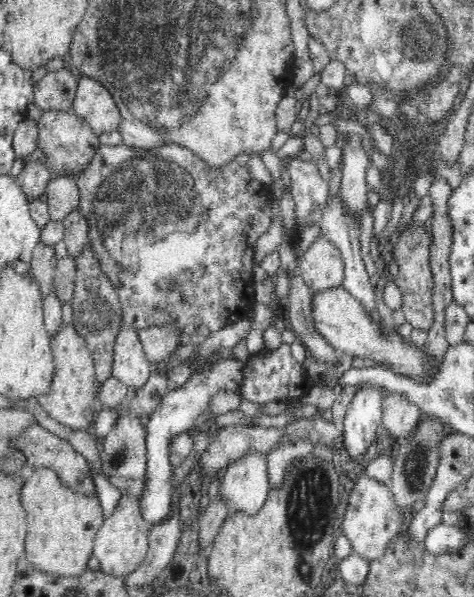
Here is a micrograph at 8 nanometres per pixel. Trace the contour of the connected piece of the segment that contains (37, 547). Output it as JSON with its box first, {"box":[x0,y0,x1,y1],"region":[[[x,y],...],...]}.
{"box":[21,468,104,575],"region":[[[38,468],[21,488],[21,503],[27,514],[24,558],[38,571],[80,575],[93,555],[93,541],[104,515],[96,496],[74,492],[61,483],[53,468]]]}

